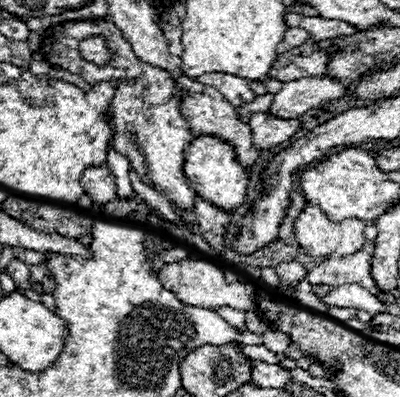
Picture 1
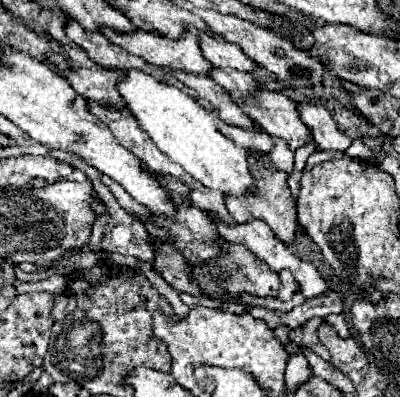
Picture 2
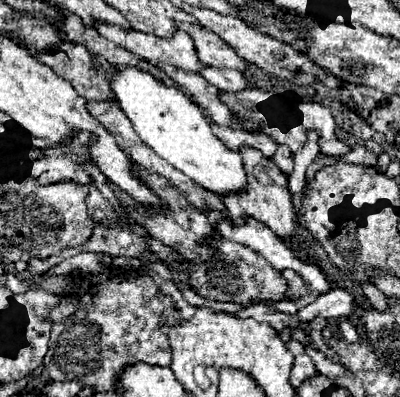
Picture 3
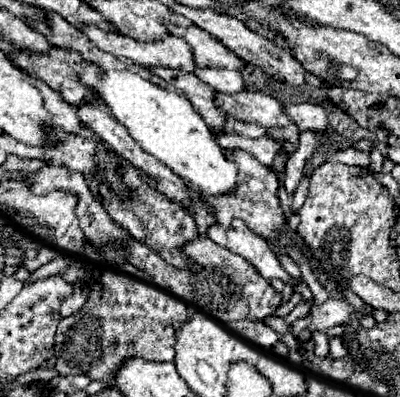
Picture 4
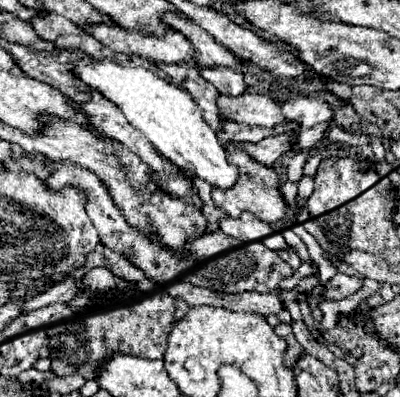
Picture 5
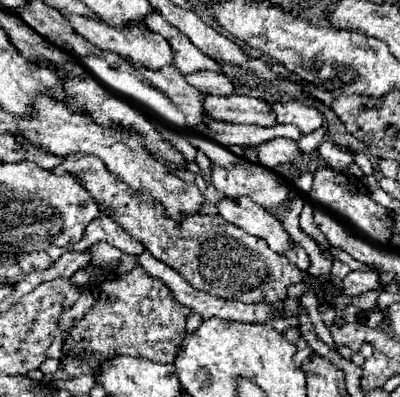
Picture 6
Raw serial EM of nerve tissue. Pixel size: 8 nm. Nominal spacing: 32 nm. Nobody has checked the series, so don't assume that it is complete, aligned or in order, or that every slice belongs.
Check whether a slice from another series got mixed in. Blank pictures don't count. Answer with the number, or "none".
1

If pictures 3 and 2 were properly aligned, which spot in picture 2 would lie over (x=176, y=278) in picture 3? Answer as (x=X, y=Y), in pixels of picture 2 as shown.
(x=170, y=277)

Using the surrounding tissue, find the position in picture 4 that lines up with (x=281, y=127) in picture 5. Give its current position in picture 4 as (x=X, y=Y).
(x=281, y=126)

